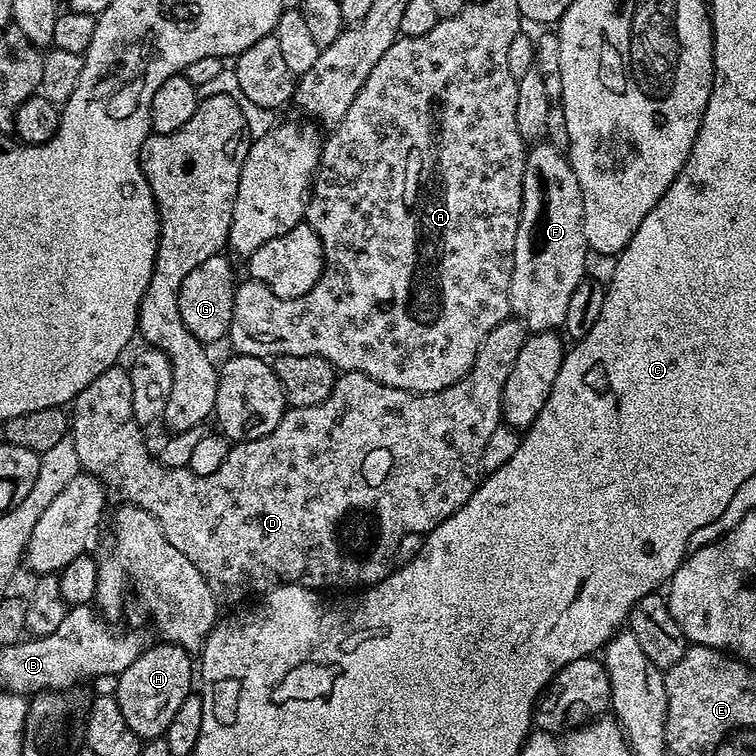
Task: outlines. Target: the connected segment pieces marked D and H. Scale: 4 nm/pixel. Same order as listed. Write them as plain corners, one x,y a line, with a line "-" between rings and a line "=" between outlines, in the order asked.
515,318
503,320
482,342
478,350
478,358
474,358
474,366
454,386
441,392
407,392
386,386
374,378
361,372
346,372
337,375
336,385
331,394
318,406
305,408
289,407
285,411
282,422
270,430
262,438
242,440
233,443
226,454
226,462
214,470
214,474
194,474
188,467
167,468
160,463
155,455
148,453
144,445
142,425
134,418
134,406
130,402
131,387
128,369
124,366
113,366
102,370
86,390
77,394
70,405
70,439
74,442
74,450
78,450
78,462
85,473
97,476
105,489
120,492
120,500
146,510
146,514
154,514
158,526
162,526
162,534
170,538
170,543
178,549
184,557
190,558
198,569
198,574
206,578
210,590
216,595
217,601
244,600
247,596
255,597
257,594
269,592
280,584
301,584
307,588
317,590
360,590
369,584
377,584
379,580
388,577
394,567
392,559
400,548
400,543
407,536
415,532
427,534
450,514
454,514
471,498
479,488
482,479
482,450
486,450
486,441
490,434
502,423
502,394
506,386
506,378
510,378
510,370
514,370
514,361
522,351
524,340
530,335
524,323
=
156,642
153,648
145,647
126,670
115,677
114,695
122,718
138,734
141,741
153,740
163,736
170,726
174,714
182,707
182,702
193,695
192,676
194,680
194,660
186,649
177,644

